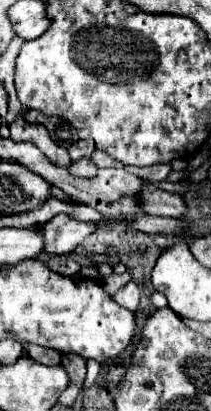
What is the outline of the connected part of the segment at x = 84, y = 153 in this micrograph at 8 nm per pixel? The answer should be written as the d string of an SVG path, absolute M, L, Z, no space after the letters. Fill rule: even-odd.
M79 140L79 142L75 142L75 144L69 148L69 154L71 154L73 160L79 160L79 158L91 156L93 148L95 148L95 146L93 146L91 140Z

